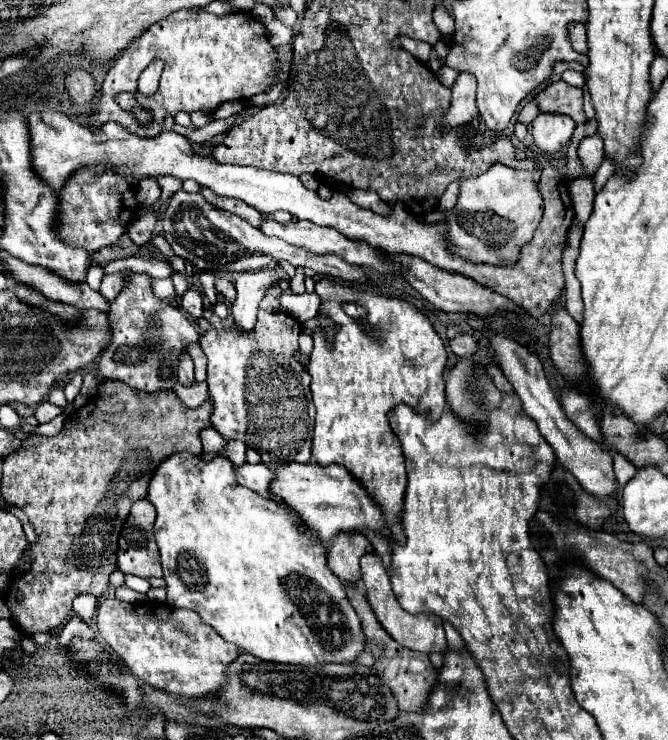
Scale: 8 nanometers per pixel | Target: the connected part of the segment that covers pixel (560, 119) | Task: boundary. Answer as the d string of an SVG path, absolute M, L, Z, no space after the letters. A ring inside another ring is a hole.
M539 113L533 123L533 141L535 145L547 153L559 153L571 139L575 123L571 117L565 117L561 113Z

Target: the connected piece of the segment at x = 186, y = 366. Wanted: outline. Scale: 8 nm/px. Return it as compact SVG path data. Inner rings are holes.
M181 351L179 353L179 365L177 365L177 379L183 383L183 385L191 385L195 381L193 377L193 359L187 351Z

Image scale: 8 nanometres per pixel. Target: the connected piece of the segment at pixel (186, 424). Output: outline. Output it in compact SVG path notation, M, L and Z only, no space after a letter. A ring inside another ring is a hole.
M105 379L99 385L99 395L87 405L73 411L61 433L45 437L31 433L23 445L3 461L1 493L7 503L15 503L31 521L37 541L29 545L31 567L11 577L1 599L11 611L11 621L23 635L53 631L71 615L73 597L87 593L101 597L109 587L109 575L117 569L117 537L129 515L131 505L147 493L151 471L161 459L173 451L201 453L201 429L211 425L213 403L207 399L201 407L191 409L177 401L173 391L147 393L133 389L117 379Z

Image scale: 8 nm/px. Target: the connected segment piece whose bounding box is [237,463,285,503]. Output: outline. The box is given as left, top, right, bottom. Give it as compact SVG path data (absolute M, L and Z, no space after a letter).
M245 463L237 469L237 483L241 483L243 487L255 491L261 497L273 499L277 503L285 503L281 497L277 497L269 491L269 485L273 483L273 479L275 479L275 471L269 469L265 463L257 463L257 465Z

